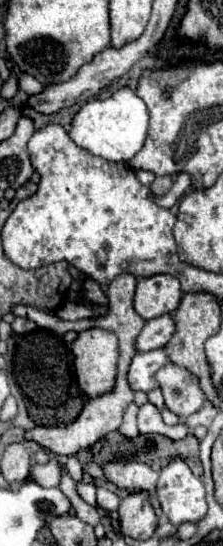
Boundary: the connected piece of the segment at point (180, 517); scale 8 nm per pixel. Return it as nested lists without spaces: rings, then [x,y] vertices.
[[[173,459],[159,475],[157,499],[175,527],[181,523],[197,523],[207,515],[205,487],[183,459]]]

